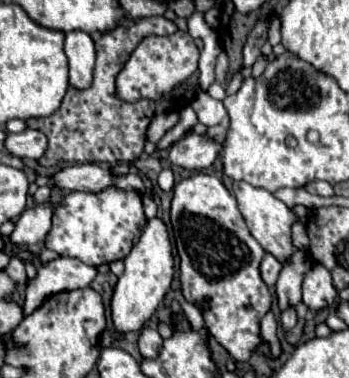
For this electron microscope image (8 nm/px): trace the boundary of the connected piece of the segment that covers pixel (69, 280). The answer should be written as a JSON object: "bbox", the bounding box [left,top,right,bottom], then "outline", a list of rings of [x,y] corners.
{"bbox":[23,257,97,315],"outline":[[[59,257],[41,263],[37,267],[37,275],[33,279],[27,279],[25,305],[23,305],[25,315],[35,311],[35,307],[39,307],[47,297],[55,293],[89,287],[95,275],[97,275],[95,267],[85,265],[79,259],[71,257]]]}

